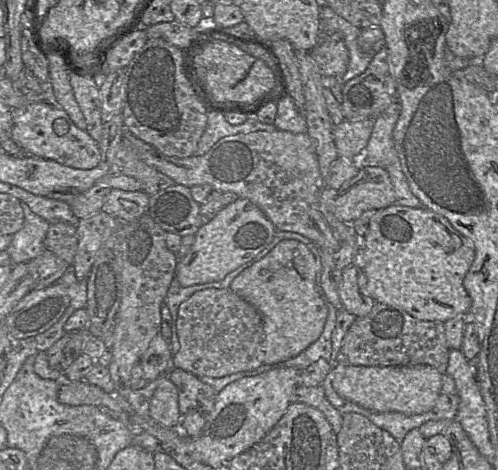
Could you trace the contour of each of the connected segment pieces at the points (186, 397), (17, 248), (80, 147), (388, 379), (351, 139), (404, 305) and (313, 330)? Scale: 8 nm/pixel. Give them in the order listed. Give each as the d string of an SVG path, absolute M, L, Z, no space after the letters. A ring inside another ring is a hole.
M171 367L167 375L177 387L181 415L195 410L200 412L206 421L214 407L217 392L197 375L183 369Z
M21 202L24 223L20 230L12 235L6 251L14 264L29 262L44 249L44 240L50 223L35 214L27 204Z
M29 101L22 107L11 109L13 126L11 139L26 155L55 160L60 164L77 168L92 169L101 160L99 143L86 130L82 130L69 118L65 110L44 101ZM63 118L68 122L68 132L58 135L54 129L56 119Z
M338 362L334 368L334 390L342 398L368 410L402 412L409 415L430 411L442 388L442 374L429 365L357 366Z
M367 118L358 121L344 120L334 126L334 141L338 155L352 161L366 148L375 118Z
M394 204L378 210L371 219L352 265L357 265L366 275L364 293L377 303L399 307L418 320L446 322L456 316L468 318L471 298L463 286L463 280L474 258L472 240L453 228L445 217L425 207L411 208Z
M294 239L279 242L262 260L243 270L229 289L254 306L263 321L264 339L257 351L263 364L287 361L321 335L328 305L318 280L316 258L307 245Z

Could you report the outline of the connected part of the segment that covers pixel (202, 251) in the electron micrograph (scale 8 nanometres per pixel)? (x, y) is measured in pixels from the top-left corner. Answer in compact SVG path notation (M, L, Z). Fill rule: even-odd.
M239 197L195 233L189 252L178 259L176 279L181 287L223 280L230 272L248 262L267 247L276 230L263 211L249 199Z

